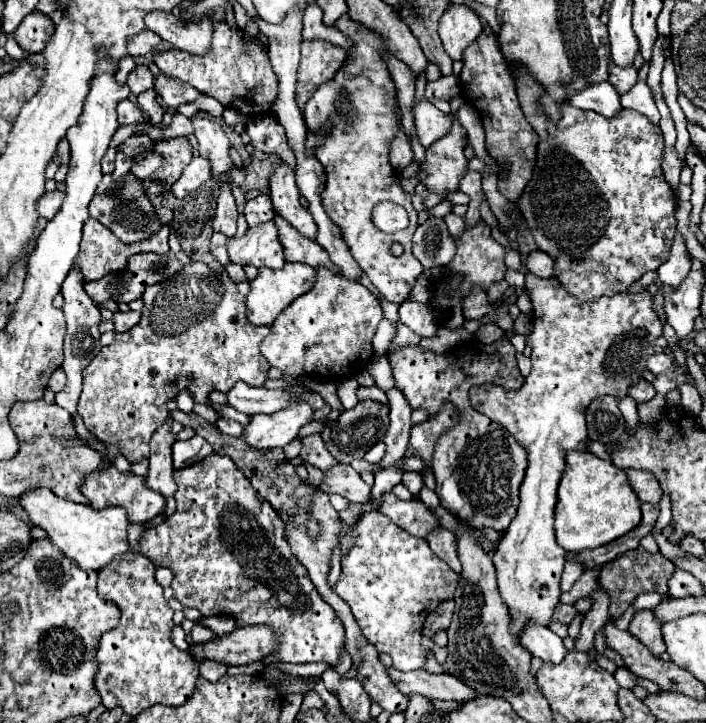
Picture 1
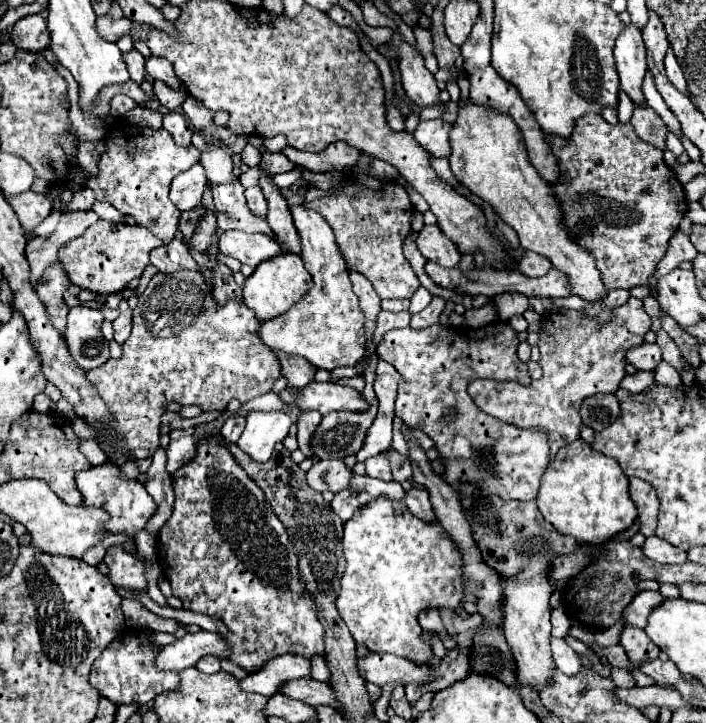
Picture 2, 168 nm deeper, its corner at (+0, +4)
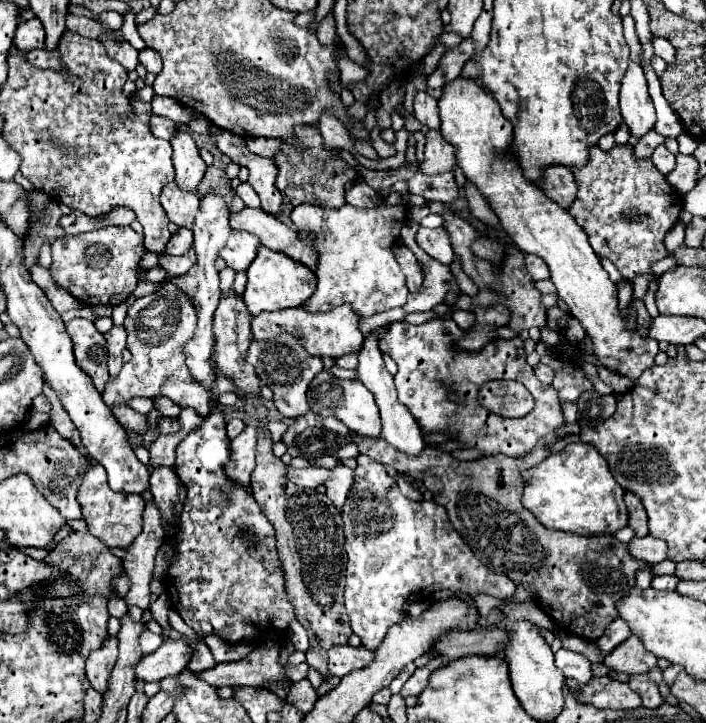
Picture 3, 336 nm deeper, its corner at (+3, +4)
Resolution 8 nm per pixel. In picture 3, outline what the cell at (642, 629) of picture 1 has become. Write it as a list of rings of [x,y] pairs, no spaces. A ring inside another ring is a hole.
[[[629,636],[623,644],[619,644],[605,660],[603,664],[613,672],[625,672],[625,674],[641,674],[649,672],[657,666],[657,658],[645,650],[643,642],[637,636]]]

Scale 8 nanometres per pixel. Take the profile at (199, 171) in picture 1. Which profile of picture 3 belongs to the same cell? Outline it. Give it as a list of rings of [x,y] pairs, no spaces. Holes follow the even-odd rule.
[[[171,182],[161,192],[161,204],[173,224],[183,226],[183,228],[193,228],[195,214],[199,210],[197,194],[183,192],[175,182]]]

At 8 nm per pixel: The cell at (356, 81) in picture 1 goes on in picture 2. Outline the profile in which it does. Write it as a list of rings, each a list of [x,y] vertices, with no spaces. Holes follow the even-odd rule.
[[[362,152],[350,174],[346,174],[340,184],[330,188],[330,196],[312,200],[304,206],[320,212],[322,218],[332,226],[336,244],[340,246],[346,264],[362,272],[372,282],[380,298],[412,298],[420,286],[420,280],[410,262],[404,258],[402,244],[412,230],[410,222],[414,210],[404,186],[378,182],[366,174],[372,160],[374,156]]]

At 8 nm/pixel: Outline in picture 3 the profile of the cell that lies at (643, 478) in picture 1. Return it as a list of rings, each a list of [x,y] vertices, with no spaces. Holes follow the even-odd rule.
[[[627,492],[625,494],[625,504],[627,504],[627,510],[629,510],[629,528],[635,532],[635,536],[647,536],[649,530],[647,530],[647,516],[645,516],[645,508],[641,504],[641,500]]]

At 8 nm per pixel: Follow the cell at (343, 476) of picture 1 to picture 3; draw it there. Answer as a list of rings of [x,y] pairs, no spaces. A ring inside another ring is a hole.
[[[287,466],[287,478],[293,484],[299,484],[301,488],[317,488],[317,486],[325,484],[325,480],[329,478],[329,470],[327,468],[313,468],[313,466],[307,466],[307,468]]]

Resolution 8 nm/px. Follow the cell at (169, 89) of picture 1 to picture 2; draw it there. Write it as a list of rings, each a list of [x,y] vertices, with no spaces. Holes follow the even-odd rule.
[[[150,56],[146,60],[146,72],[152,76],[152,80],[160,80],[164,84],[168,84],[172,90],[178,90],[182,92],[184,96],[188,96],[186,88],[182,88],[182,82],[178,82],[176,74],[174,74],[174,68],[172,64],[166,60],[166,58],[156,58],[156,56]]]

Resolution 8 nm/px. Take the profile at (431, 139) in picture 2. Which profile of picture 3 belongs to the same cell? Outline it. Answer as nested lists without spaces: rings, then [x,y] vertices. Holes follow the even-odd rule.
[[[429,130],[425,134],[427,144],[425,144],[425,158],[421,162],[421,172],[425,176],[435,176],[443,172],[451,172],[455,168],[455,150],[447,140],[443,140],[441,132]]]

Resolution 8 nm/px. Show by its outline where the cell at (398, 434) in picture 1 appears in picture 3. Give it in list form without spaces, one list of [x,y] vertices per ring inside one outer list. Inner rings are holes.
[[[357,456],[355,484],[351,486],[351,496],[341,508],[345,524],[345,550],[347,550],[347,586],[345,586],[345,608],[351,620],[353,632],[361,638],[361,646],[375,650],[387,630],[403,620],[413,602],[425,600],[437,590],[451,590],[455,594],[489,594],[495,598],[505,598],[515,592],[515,584],[497,572],[491,572],[481,560],[467,548],[463,538],[455,532],[447,518],[447,510],[433,500],[409,500],[401,494],[395,480],[387,474],[385,466],[369,460],[369,456]]]

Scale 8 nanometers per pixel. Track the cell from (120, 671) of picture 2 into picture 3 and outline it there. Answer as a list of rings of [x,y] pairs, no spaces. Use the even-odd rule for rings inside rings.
[[[97,648],[87,658],[87,678],[97,692],[103,694],[107,690],[107,680],[111,676],[115,662],[117,662],[117,650],[99,650]]]

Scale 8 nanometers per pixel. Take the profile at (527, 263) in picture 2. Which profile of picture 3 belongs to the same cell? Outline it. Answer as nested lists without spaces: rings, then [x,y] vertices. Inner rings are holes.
[[[527,254],[525,256],[525,266],[527,266],[527,272],[533,276],[533,280],[549,278],[549,268],[547,268],[547,264],[543,264],[543,260],[539,260],[539,256]]]

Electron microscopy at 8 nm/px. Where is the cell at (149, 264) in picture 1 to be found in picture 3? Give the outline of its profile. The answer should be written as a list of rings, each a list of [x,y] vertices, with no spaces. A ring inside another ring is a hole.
[[[191,250],[191,252],[187,252],[185,256],[181,256],[181,258],[171,258],[169,262],[167,260],[159,260],[159,264],[161,266],[167,266],[167,274],[169,276],[179,276],[185,274],[193,264],[195,264],[195,260],[197,260],[197,256],[195,256],[195,252]]]

